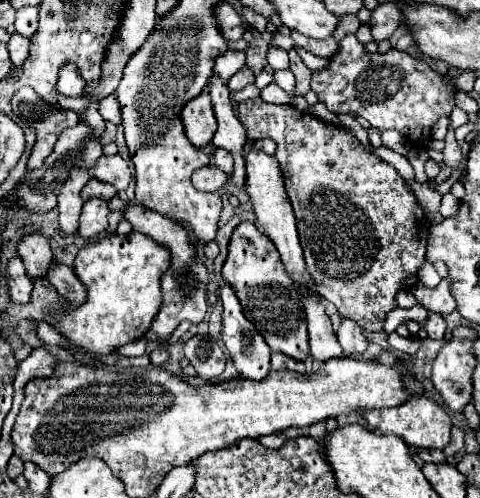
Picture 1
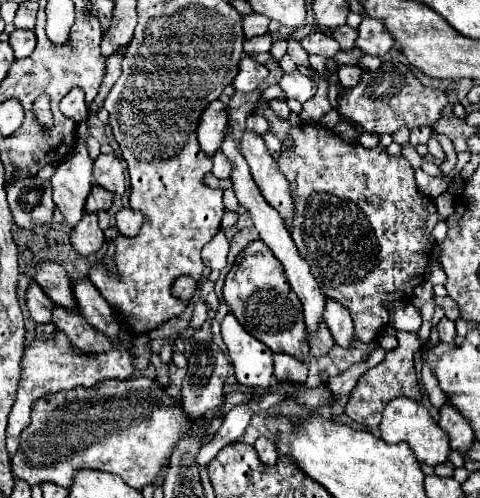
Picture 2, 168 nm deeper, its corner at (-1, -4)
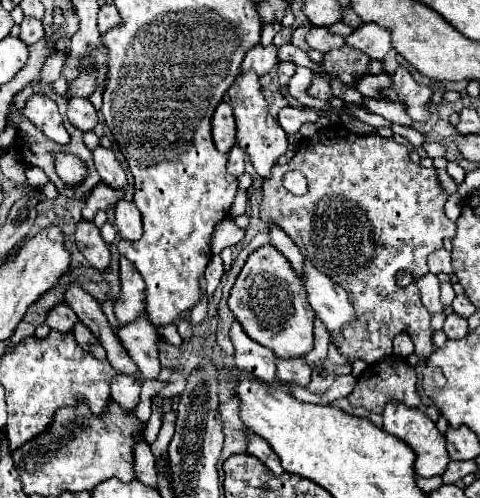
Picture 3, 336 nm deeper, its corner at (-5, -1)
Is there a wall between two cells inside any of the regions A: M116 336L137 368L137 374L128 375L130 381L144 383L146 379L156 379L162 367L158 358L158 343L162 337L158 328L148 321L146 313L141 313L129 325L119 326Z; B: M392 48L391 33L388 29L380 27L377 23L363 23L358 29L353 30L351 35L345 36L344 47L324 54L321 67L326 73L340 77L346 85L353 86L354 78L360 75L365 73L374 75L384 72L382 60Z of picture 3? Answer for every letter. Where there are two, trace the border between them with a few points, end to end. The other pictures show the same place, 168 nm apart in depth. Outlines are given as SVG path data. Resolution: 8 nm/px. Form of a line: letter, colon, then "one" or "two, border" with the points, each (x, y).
A: one
B: two, border (344, 44), (357, 48), (381, 62)

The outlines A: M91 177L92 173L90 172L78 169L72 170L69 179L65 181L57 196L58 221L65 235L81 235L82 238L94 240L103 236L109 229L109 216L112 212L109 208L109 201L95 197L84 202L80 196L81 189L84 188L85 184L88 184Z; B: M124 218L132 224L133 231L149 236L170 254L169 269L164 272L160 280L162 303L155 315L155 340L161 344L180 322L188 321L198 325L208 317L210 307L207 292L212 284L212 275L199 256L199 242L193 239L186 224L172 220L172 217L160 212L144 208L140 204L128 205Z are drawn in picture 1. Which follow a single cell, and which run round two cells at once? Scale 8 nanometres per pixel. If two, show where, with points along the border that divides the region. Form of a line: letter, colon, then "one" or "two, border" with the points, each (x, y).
A: two, border (84, 202), (78, 218), (78, 234)
B: one

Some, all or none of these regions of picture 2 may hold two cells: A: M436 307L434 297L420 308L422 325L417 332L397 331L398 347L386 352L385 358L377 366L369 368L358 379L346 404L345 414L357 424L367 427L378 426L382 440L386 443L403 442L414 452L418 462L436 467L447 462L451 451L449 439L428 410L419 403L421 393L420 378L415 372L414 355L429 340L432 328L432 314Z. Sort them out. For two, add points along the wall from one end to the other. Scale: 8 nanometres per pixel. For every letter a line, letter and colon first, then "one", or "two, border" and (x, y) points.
A: two, border (418, 402), (405, 396), (394, 397), (381, 413), (379, 426)

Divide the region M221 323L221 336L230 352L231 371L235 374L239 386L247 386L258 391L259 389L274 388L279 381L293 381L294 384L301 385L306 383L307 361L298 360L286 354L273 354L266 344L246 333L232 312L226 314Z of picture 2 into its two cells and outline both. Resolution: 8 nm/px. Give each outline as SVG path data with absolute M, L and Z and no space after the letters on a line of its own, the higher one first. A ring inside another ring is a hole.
M232 312L221 322L221 336L230 352L233 374L239 386L255 391L274 388L277 380L273 373L273 352L254 336L246 333Z
M273 354L273 373L277 382L293 381L294 384L304 385L308 374L306 363L290 355Z

